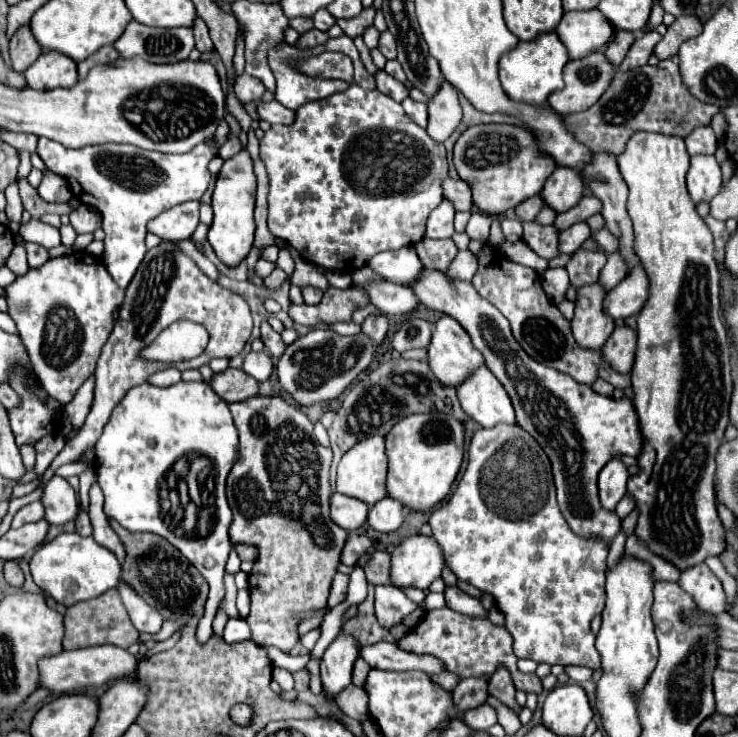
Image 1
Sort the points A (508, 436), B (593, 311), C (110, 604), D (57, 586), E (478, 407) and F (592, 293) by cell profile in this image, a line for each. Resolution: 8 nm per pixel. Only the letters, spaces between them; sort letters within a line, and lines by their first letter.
A
B F
C
D
E

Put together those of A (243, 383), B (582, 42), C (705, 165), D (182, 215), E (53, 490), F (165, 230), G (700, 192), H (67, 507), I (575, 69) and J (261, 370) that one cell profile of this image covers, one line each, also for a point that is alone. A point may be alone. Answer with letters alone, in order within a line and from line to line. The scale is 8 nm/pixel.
A
B
C G
D F
E H
I
J

